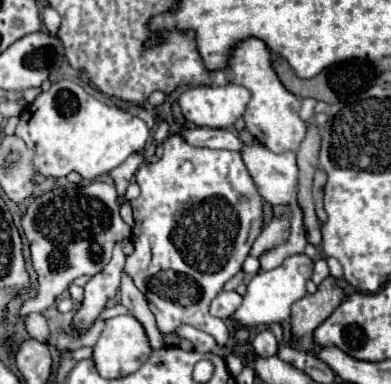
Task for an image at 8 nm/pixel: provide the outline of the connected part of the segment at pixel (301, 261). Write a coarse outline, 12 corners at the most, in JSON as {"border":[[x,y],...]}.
{"border":[[287,256],[251,278],[233,320],[245,328],[283,322],[307,294],[315,262]]}

